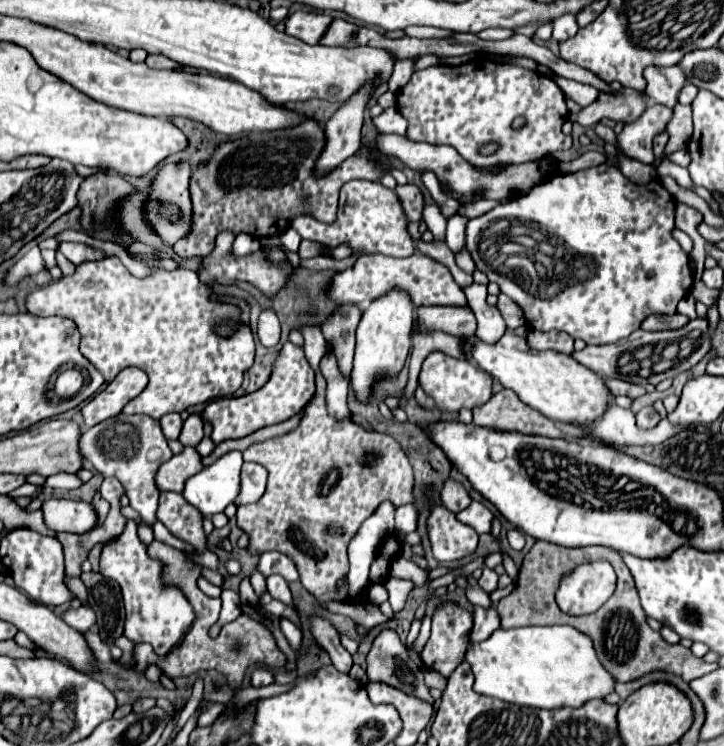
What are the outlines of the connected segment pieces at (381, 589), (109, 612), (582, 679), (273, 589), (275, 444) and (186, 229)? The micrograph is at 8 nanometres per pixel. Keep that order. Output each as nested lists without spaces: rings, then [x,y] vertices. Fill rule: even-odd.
[[[370,584],[368,598],[373,603],[380,605],[388,600],[388,592],[383,584]]]
[[[82,573],[80,579],[88,589],[88,603],[98,617],[100,637],[112,647],[124,631],[124,605],[120,589],[114,581],[106,581],[100,573]]]
[[[550,625],[550,627],[520,627],[514,631],[498,629],[486,641],[478,645],[468,645],[466,661],[474,673],[474,691],[480,695],[490,695],[502,699],[506,703],[516,703],[524,707],[538,707],[538,709],[560,709],[560,707],[578,707],[584,705],[588,699],[602,699],[604,695],[614,691],[614,677],[602,669],[592,641],[578,633],[578,629],[570,625]]]
[[[268,575],[266,577],[266,589],[274,599],[280,599],[286,605],[292,605],[292,595],[288,589],[286,579],[282,579],[280,575]]]
[[[303,326],[306,358],[314,369],[316,391],[310,403],[306,405],[300,423],[296,429],[254,443],[242,455],[244,461],[260,463],[268,471],[268,487],[258,503],[238,507],[238,527],[250,535],[250,553],[264,551],[280,551],[288,555],[300,571],[300,581],[308,591],[320,601],[348,601],[348,584],[338,587],[338,581],[348,573],[348,555],[346,547],[352,537],[358,533],[360,525],[380,507],[380,503],[390,501],[400,507],[406,503],[414,503],[414,471],[408,461],[408,455],[400,447],[400,443],[378,431],[366,431],[352,419],[336,419],[326,411],[327,382],[319,369],[319,363],[325,354],[326,340],[319,327]]]
[[[162,163],[158,173],[152,177],[148,201],[144,203],[144,219],[158,233],[166,247],[174,247],[176,241],[190,233],[192,223],[192,201],[190,201],[190,165],[188,163]]]

